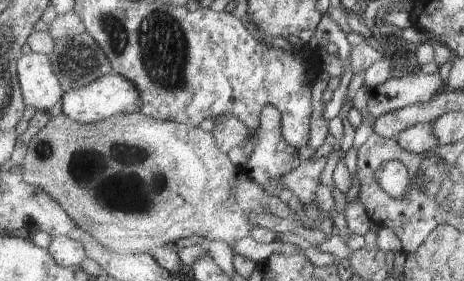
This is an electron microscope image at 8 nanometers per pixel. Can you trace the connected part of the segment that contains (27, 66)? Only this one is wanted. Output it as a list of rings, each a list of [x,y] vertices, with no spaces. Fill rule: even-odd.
[[[25,53],[18,63],[18,79],[27,107],[47,111],[64,98],[53,60],[43,53]]]

